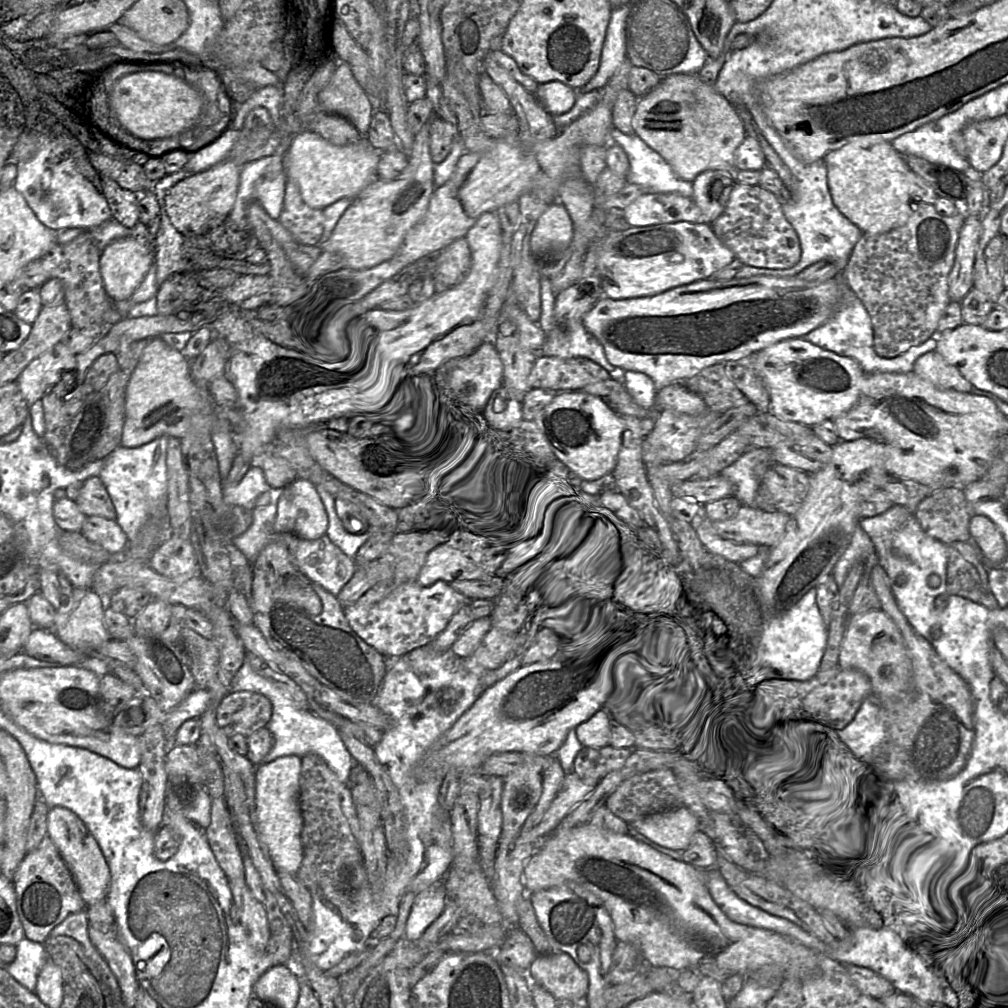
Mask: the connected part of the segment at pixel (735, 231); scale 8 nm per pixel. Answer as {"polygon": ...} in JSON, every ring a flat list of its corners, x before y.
{"polygon":[[736,184,724,212,710,226,719,241,746,266,788,269,800,259,799,238,783,213,782,203,758,185]]}

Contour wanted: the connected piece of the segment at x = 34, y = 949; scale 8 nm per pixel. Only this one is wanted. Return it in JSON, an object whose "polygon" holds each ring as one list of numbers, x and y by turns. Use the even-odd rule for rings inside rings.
{"polygon":[[23,938,16,946,14,961,6,965,9,973,30,991,36,992,38,975,50,959,43,943]]}

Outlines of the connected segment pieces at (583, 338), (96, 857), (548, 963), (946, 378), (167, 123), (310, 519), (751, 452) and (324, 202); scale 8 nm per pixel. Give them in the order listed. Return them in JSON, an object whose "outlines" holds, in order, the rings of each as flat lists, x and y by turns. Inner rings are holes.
{"outlines":[[[540,277,541,315,537,325,544,334,546,334,546,341,543,345,542,355,560,358,584,357,603,367,610,374,610,378,616,378,617,373,622,371,622,369,616,368,610,364,606,358,605,351,601,343,587,331,581,322,570,323,564,328,559,328,557,326,554,316,555,301,556,297,551,289,549,279]],[[54,806,48,814,48,835,72,873,87,906,107,900,110,891,110,869,102,849,84,821,72,810]],[[564,952,536,955,529,966,529,973,559,1002,582,1001,589,990,587,972]],[[937,351,920,356,914,364,913,372,940,389,952,389,972,393,975,388,958,370,948,363]],[[159,65,126,69,125,76,110,91,108,104,120,125,143,139,177,135,194,126,202,112,202,99,197,89]],[[297,477,288,484,278,501,275,529,305,540,326,534,329,523,326,507,311,481]],[[750,447,719,475,733,485,733,497,741,506,754,507,759,480,772,464,774,464,772,450]],[[313,131,297,134,284,155,284,165,288,178,293,178,300,186,305,202,317,209,325,209,343,198,355,199,372,182,378,179,377,169,381,152,366,136,345,145,337,145]]]}

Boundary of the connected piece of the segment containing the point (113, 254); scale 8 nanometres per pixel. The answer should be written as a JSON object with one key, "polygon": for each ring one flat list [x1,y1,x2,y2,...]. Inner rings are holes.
{"polygon":[[135,238,112,242,100,251,99,273,105,293,111,303,128,299,145,278,153,262,153,245,146,245]]}

